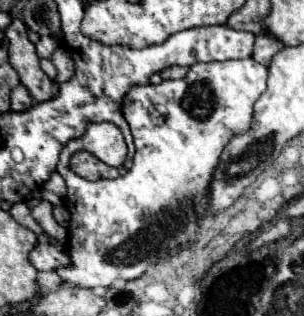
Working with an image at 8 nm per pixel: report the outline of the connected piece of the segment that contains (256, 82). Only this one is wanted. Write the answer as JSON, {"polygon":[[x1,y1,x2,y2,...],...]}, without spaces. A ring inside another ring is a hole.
{"polygon":[[244,58,244,60,224,60,224,62,198,62,198,64,192,64,188,74,182,78,182,80,162,80,160,84,144,84,144,86,132,86,128,90,128,94,124,96,124,102,122,102,122,114,126,118,126,122,132,122,132,138,134,138,134,146,136,146,136,156,134,156,134,166,120,178,116,180,98,180,98,182,90,182,90,180,84,180,80,176,76,176,72,170,70,170,70,158,74,152,80,152,80,150,86,150,90,152,92,156,96,156,98,160,102,160,104,164,108,166,114,166,114,168,120,168,126,160,126,144,124,144,124,138,120,134,120,130,114,126,114,124,90,124,88,130,84,132,84,136,76,138,76,140,70,140,59,156,59,162,57,164,57,171,66,182,68,186,68,194,66,194,66,208,70,212,70,224,72,226,72,252,70,252,70,260,72,264,68,266,58,266,56,268,56,274,60,276,62,282,68,282,68,284,74,284,74,286,80,286,80,288,108,288,112,286,116,280,134,280,134,278,140,278,148,266,152,266,154,262,166,258,176,246,184,246,190,242,192,234,196,232,198,228,198,222,206,216,206,210,208,210,208,184,210,184,210,178,212,178,212,168,216,168,216,160,220,158,220,152,224,150,224,146,228,144,228,140,236,134,236,132,244,132,244,128,248,128,250,120,252,120,252,106,254,102,258,100,258,96,264,92,266,88,266,78,268,78,268,68,258,64,254,58]]}

